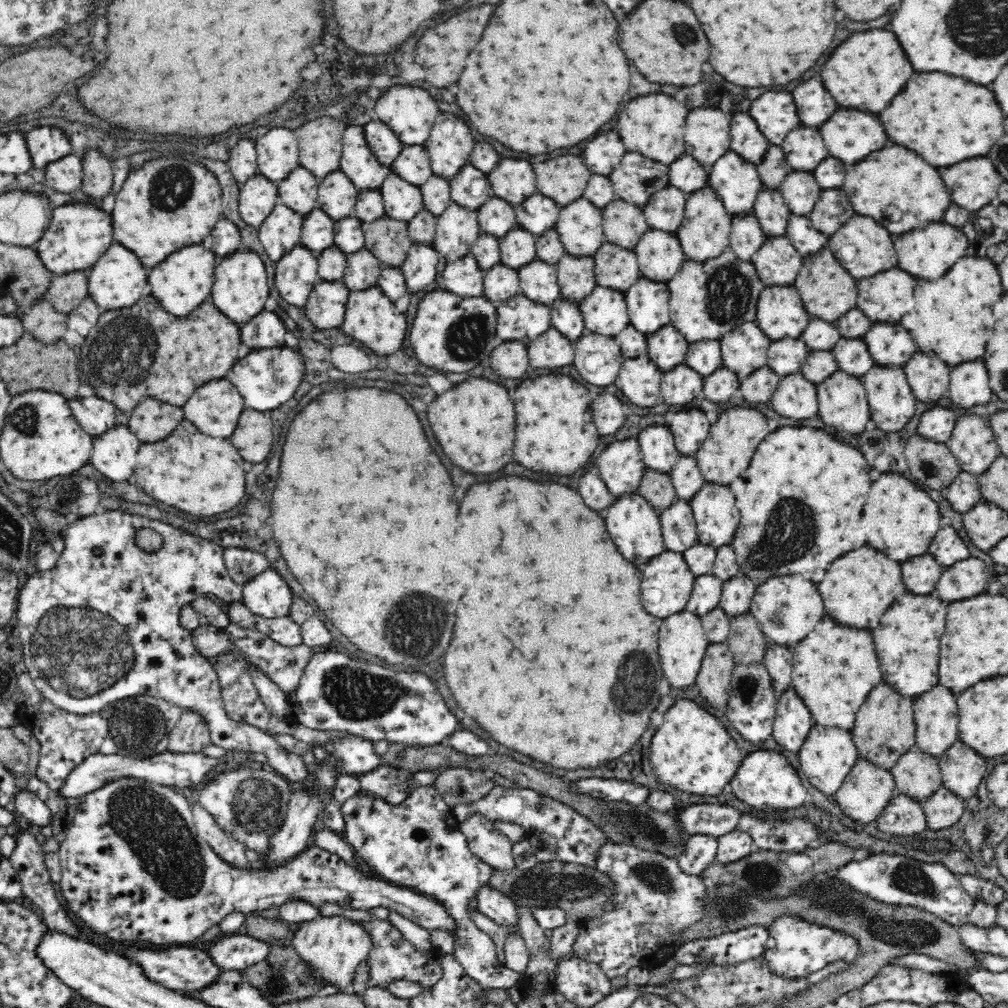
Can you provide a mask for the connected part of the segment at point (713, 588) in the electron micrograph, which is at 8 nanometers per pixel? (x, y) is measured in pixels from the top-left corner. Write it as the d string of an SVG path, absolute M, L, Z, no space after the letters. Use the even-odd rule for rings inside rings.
M713 574L696 577L685 610L699 617L706 616L706 614L719 607L722 588L723 582Z

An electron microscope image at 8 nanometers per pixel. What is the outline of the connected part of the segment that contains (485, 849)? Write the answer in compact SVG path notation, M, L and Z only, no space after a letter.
M482 815L470 816L470 818L466 818L466 820L460 824L460 829L464 836L467 837L470 850L494 870L508 872L508 870L517 868L516 859L514 859L514 853L512 852L514 843L495 829L493 821L488 820Z

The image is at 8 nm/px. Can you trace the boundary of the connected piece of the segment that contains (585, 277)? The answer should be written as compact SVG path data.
M566 254L557 267L557 282L562 300L579 304L597 288L592 258Z

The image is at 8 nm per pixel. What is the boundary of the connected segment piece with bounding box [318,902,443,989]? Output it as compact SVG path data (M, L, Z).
M326 904L318 909L320 916L323 917L345 917L350 922L358 922L359 925L366 931L366 934L372 941L366 964L368 964L368 986L382 987L394 982L394 980L409 980L420 982L424 988L431 987L440 977L443 972L442 952L432 946L428 950L420 951L409 940L404 938L404 935L387 919L376 920L369 915L368 910L350 910L350 908L340 908L340 904Z

